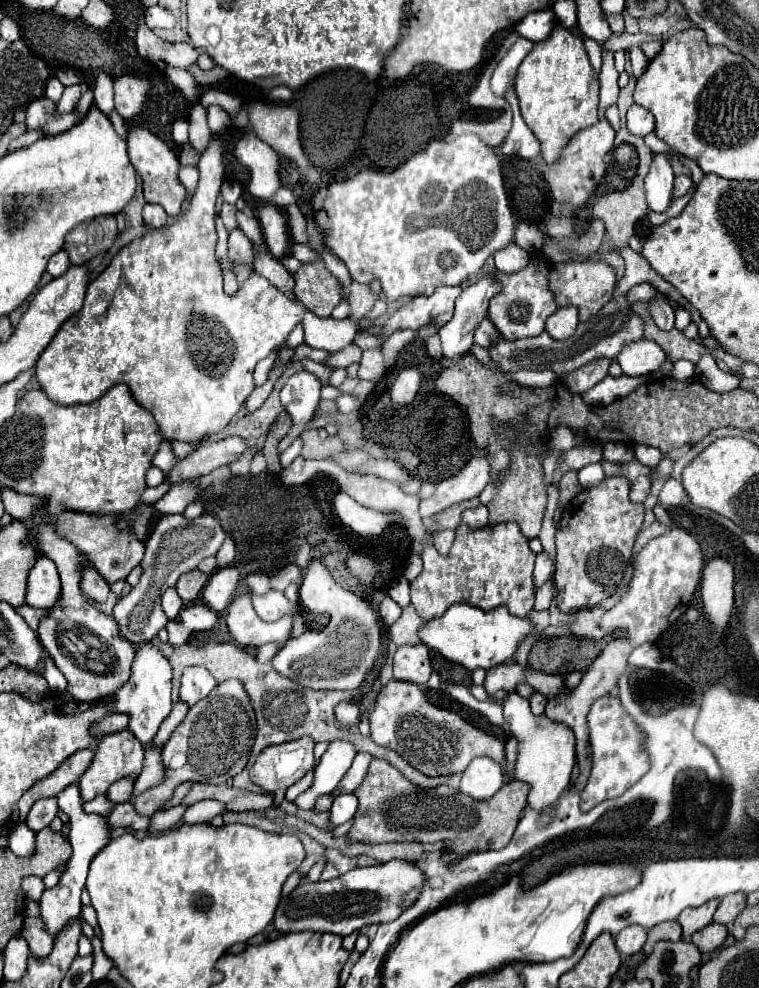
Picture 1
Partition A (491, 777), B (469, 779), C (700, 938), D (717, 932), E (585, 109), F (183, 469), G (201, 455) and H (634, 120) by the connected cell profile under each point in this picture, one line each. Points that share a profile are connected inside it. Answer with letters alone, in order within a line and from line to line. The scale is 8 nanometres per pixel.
A B
C D
E
F G
H

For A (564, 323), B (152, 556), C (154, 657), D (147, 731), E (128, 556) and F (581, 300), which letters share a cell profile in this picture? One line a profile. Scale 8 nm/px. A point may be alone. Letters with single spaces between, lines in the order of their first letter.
A
B
C D
E
F

